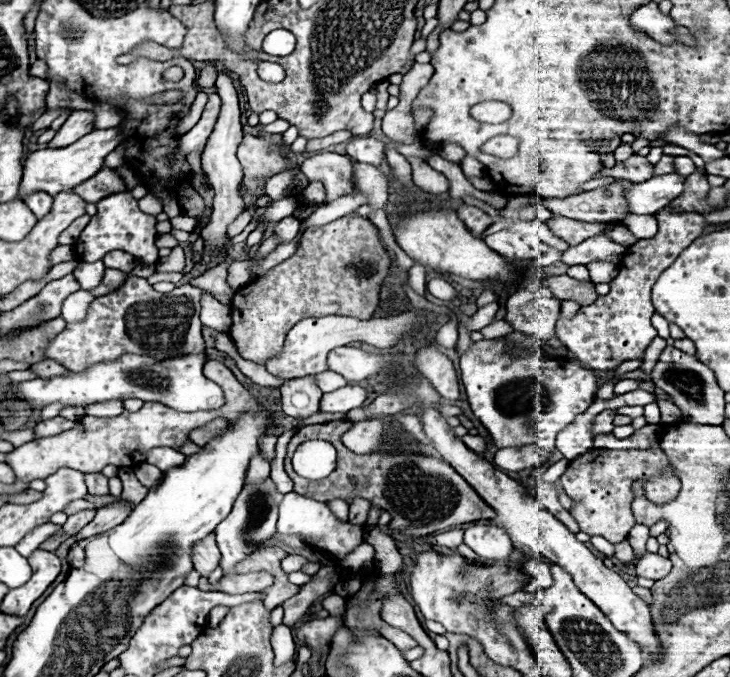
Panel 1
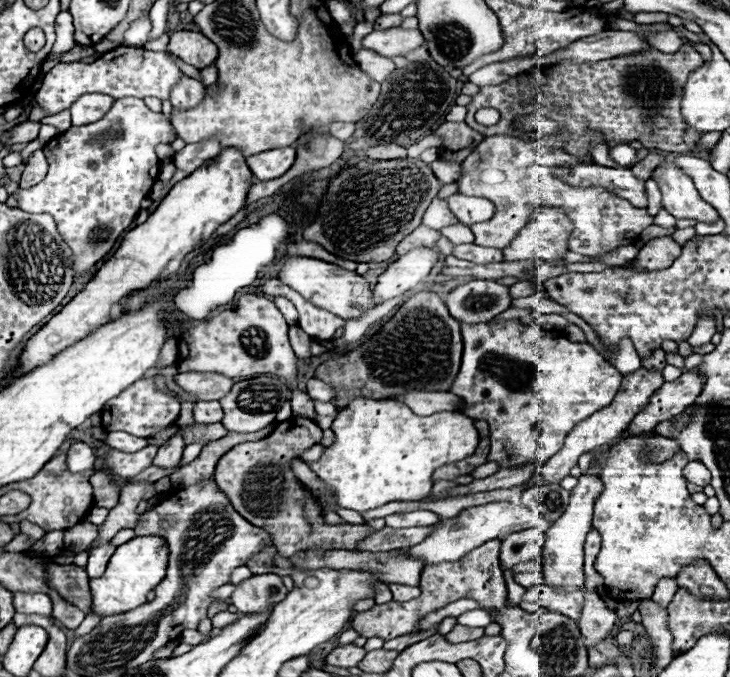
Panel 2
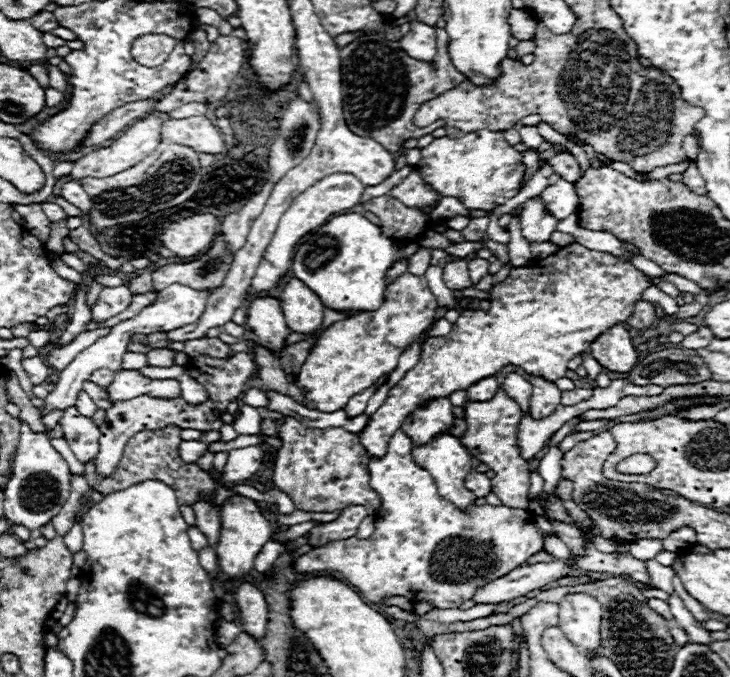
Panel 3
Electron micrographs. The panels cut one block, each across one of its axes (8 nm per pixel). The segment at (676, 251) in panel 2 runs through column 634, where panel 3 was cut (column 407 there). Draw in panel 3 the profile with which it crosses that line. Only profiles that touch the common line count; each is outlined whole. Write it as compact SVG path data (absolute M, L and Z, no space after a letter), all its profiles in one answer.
M400 258L400 260L396 260L394 264L392 264L392 268L386 272L386 284L390 284L390 282L394 282L400 274L404 274L408 270L408 260L406 258Z

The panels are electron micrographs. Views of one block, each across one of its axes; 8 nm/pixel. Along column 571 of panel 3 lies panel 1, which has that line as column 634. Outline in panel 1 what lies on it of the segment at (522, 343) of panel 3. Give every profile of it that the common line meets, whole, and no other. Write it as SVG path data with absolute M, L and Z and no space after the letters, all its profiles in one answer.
M670 206L662 208L656 214L656 220L658 234L648 240L638 240L626 250L620 272L610 282L610 292L606 296L598 296L594 304L582 306L576 316L560 318L560 324L556 324L558 340L570 352L574 352L580 364L590 370L614 370L626 360L642 360L644 350L658 334L650 324L650 318L656 312L652 306L652 286L656 284L664 268L668 268L676 260L676 256L680 256L680 252L688 248L692 240L700 238L706 226L710 226L700 214L678 214Z

